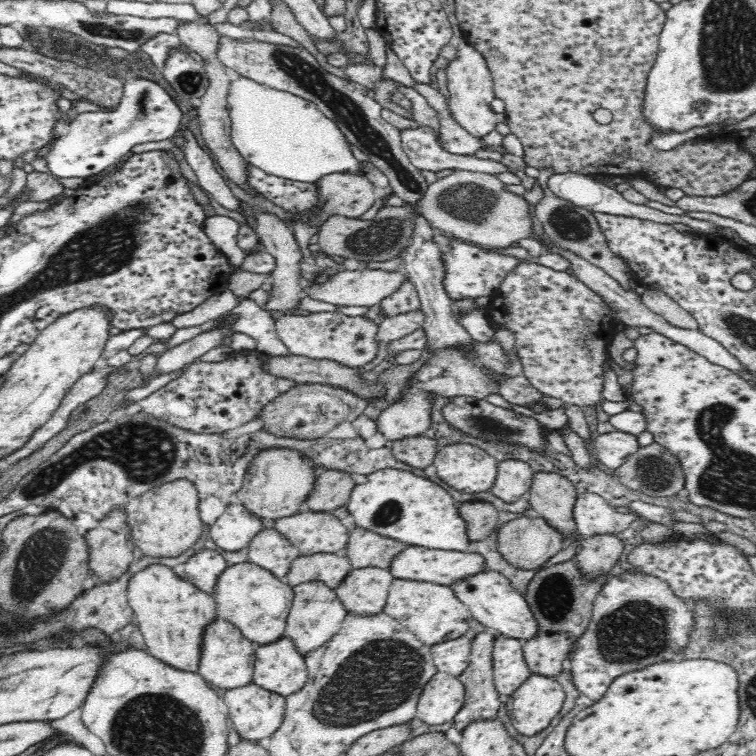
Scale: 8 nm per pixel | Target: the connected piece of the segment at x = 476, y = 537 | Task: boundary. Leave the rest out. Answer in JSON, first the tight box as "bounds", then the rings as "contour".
{"bounds":[457,500,498,543],"contour":[[[478,500],[460,502],[457,505],[472,543],[488,538],[498,526],[498,510],[491,502]]]}

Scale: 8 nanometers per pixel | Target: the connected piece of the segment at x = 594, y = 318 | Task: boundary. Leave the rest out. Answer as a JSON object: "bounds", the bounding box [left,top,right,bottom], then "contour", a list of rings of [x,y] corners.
{"bounds":[486,258,619,406],"contour":[[[528,258],[520,259],[520,264],[504,278],[491,297],[486,316],[494,331],[508,329],[514,333],[515,352],[524,368],[522,374],[536,390],[562,400],[565,406],[594,406],[603,400],[604,366],[609,365],[611,358],[607,347],[616,334],[619,318],[601,296],[590,290],[576,275],[534,264]]]}

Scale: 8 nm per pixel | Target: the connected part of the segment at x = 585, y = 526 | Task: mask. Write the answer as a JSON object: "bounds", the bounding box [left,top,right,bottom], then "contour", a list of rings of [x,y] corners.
{"bounds":[572,492,652,538],"contour":[[[592,492],[577,494],[572,515],[576,521],[576,529],[583,538],[596,534],[620,534],[634,520],[641,520],[644,526],[652,522],[631,512],[619,513],[600,495]]]}

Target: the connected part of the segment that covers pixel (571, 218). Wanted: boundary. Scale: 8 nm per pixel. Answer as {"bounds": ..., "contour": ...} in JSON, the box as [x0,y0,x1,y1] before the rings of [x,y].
{"bounds":[534,168,633,290],"contour":[[[543,168],[540,169],[540,174],[536,179],[541,186],[544,197],[536,204],[534,216],[538,218],[538,222],[542,224],[544,232],[548,238],[552,239],[554,245],[570,251],[574,251],[576,255],[588,260],[592,264],[599,266],[605,270],[614,280],[624,288],[624,290],[631,290],[630,280],[633,276],[632,270],[626,264],[623,258],[616,256],[611,251],[606,237],[602,234],[598,223],[590,210],[574,206],[572,202],[558,198],[547,186],[547,180],[550,178],[551,171]]]}

